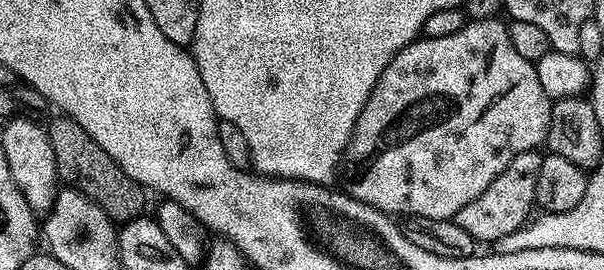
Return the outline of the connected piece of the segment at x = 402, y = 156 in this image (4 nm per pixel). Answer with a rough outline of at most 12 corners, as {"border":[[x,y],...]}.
{"border":[[499,18],[387,63],[347,195],[449,220],[546,141]]}

